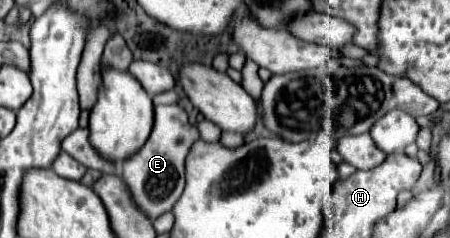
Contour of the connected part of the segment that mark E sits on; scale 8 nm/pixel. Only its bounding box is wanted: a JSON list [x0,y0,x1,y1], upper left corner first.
[121,105,201,219]

